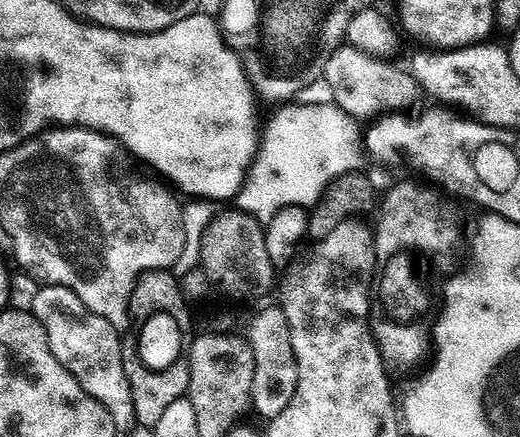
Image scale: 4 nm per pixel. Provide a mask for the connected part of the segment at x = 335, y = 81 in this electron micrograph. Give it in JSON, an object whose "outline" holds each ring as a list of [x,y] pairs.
{"outline":[[[342,43],[331,53],[322,77],[332,86],[333,102],[345,116],[368,121],[385,112],[405,110],[420,96],[419,85],[409,70],[380,59],[347,43]]]}

